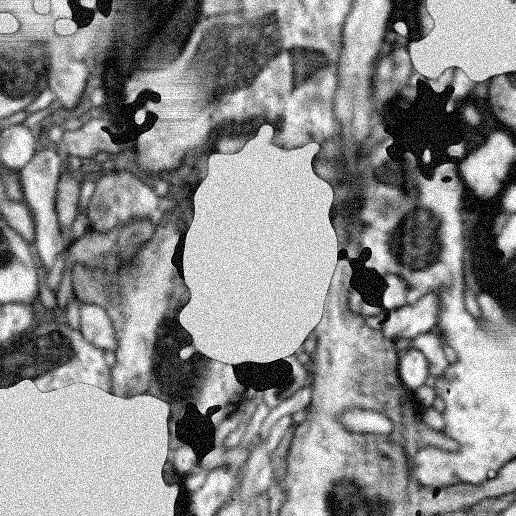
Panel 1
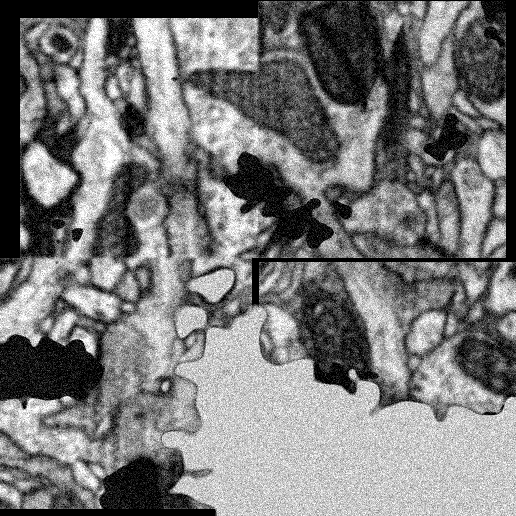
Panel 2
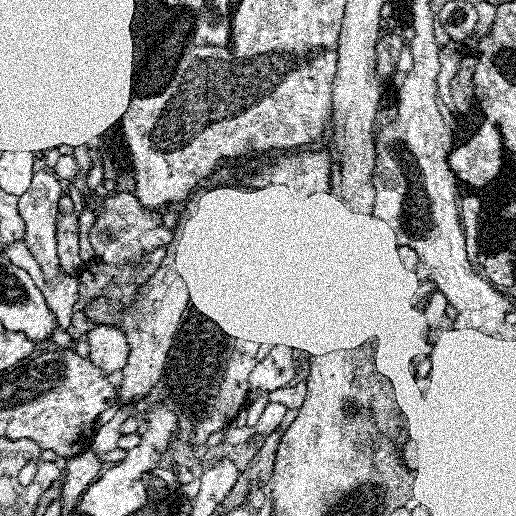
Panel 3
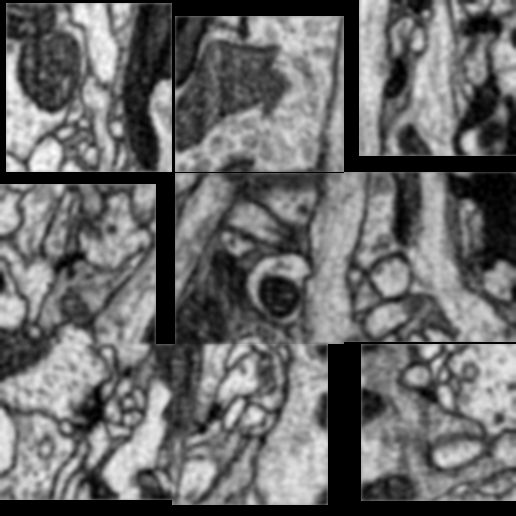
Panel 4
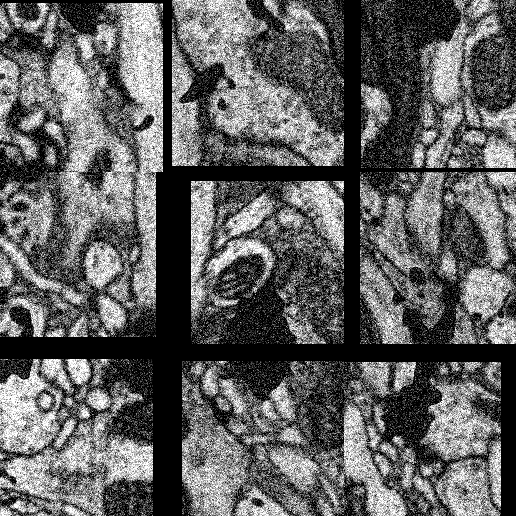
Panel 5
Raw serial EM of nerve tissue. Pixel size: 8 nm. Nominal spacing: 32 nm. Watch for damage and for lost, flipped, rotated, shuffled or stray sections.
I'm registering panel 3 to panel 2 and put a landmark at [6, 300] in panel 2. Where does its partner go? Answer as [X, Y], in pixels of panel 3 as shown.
[493, 289]

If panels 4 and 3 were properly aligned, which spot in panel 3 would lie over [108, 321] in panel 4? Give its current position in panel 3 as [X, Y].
[140, 319]

